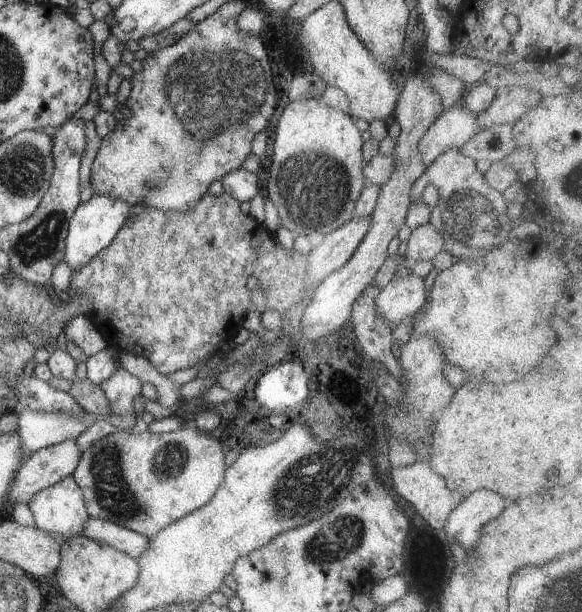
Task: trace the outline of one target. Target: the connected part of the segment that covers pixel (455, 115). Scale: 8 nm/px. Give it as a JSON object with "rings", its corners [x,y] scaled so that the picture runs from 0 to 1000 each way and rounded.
{"rings":[[[792,168],[763,176],[754,194],[722,230],[720,248],[730,273],[763,247],[777,240],[790,242],[820,214],[826,214],[818,203],[818,188]]]}

